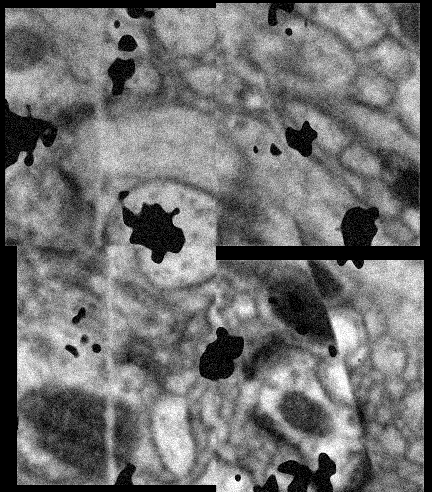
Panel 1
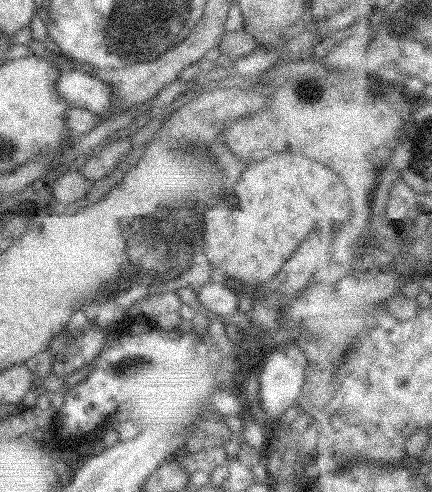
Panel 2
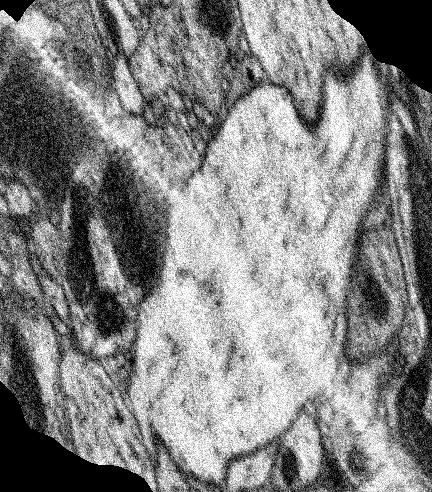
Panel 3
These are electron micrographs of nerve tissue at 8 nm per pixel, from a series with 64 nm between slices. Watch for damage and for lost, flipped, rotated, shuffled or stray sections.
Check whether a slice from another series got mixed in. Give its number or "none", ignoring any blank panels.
3

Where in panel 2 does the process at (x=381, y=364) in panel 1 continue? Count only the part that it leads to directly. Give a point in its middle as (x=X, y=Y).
(x=13, y=384)

